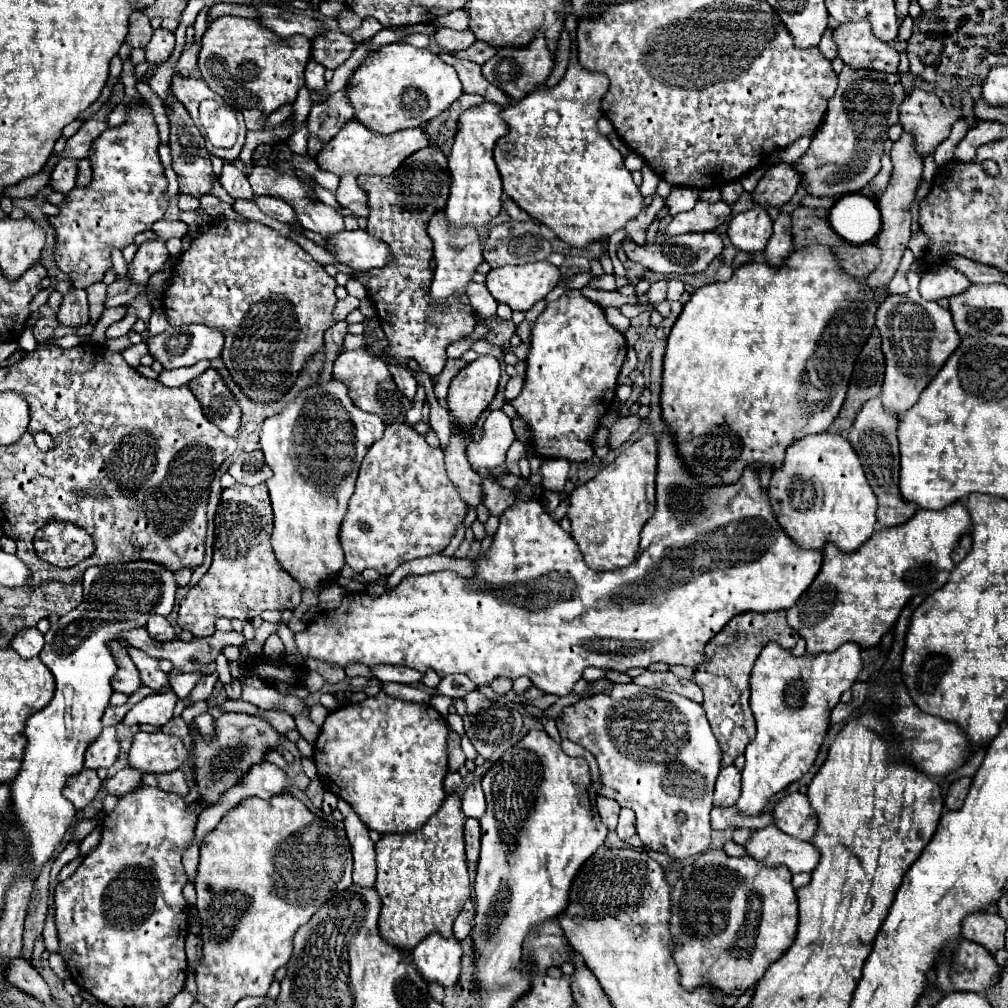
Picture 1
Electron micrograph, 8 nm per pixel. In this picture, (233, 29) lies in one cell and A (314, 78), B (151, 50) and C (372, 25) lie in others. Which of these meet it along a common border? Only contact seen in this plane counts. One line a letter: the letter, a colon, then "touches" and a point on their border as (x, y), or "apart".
A: touches (306, 65)
B: apart
C: touches (353, 39)

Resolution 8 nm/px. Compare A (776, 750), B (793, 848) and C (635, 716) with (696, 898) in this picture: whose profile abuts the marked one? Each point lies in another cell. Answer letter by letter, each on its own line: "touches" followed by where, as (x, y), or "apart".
A: apart
B: touches (771, 866)
C: touches (697, 854)

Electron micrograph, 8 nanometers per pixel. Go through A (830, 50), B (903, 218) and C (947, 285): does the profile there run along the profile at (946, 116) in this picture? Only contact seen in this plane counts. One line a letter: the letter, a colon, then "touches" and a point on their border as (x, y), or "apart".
A: apart
B: touches (915, 143)
C: apart

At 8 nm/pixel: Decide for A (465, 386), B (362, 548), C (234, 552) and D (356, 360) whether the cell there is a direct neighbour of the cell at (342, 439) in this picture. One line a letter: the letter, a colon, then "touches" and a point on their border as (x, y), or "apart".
A: apart
B: touches (352, 493)
C: touches (271, 542)
D: touches (355, 403)

